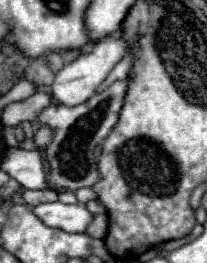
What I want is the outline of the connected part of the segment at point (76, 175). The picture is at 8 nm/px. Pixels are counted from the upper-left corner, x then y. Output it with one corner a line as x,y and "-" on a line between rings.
117,80
109,88
105,88
99,94
93,94
87,102
83,102
79,106
69,108
69,106
63,106
63,104
51,104
39,114
37,122
45,124
53,130
53,140
45,148
47,188
53,190
53,186
59,186
59,188
75,192
83,186
93,186
99,180
93,150
105,140
105,136
117,124
121,104
125,102
127,86
129,86
129,80

